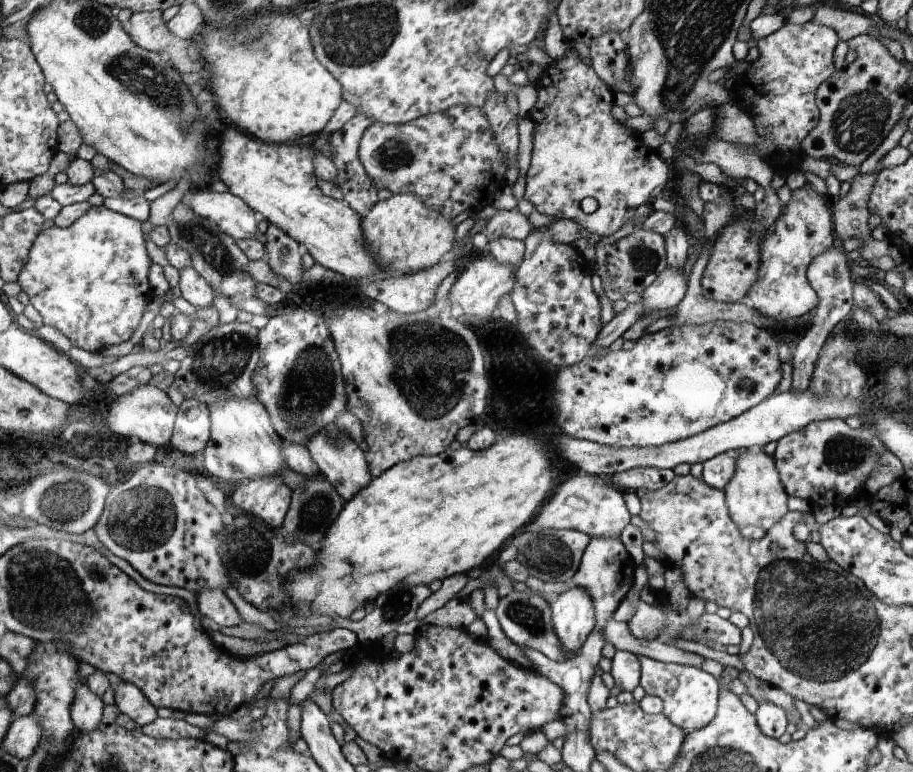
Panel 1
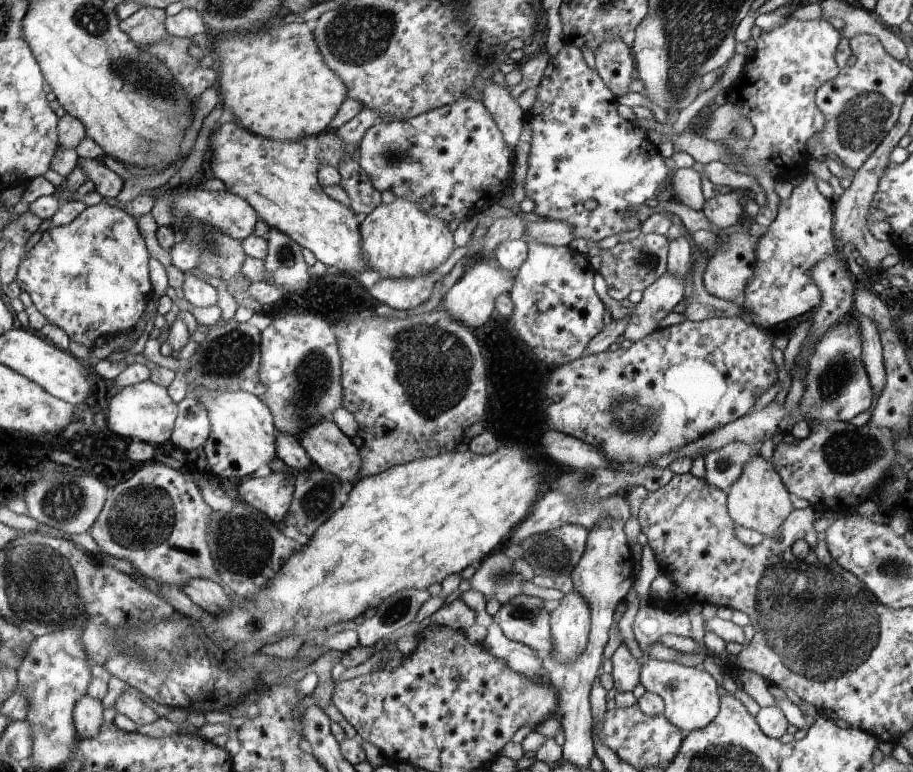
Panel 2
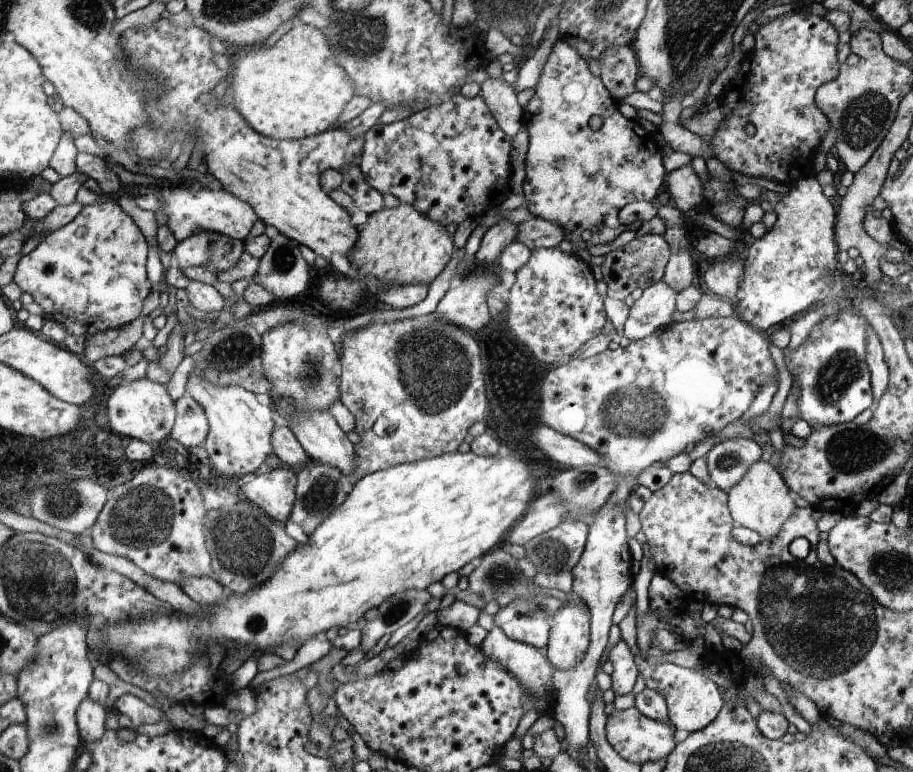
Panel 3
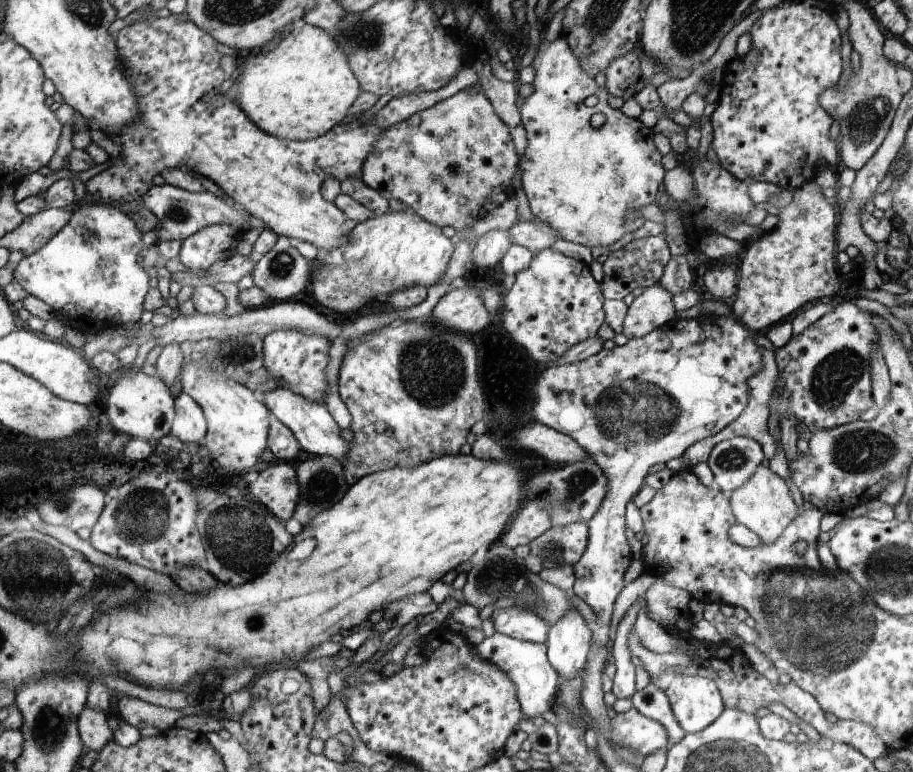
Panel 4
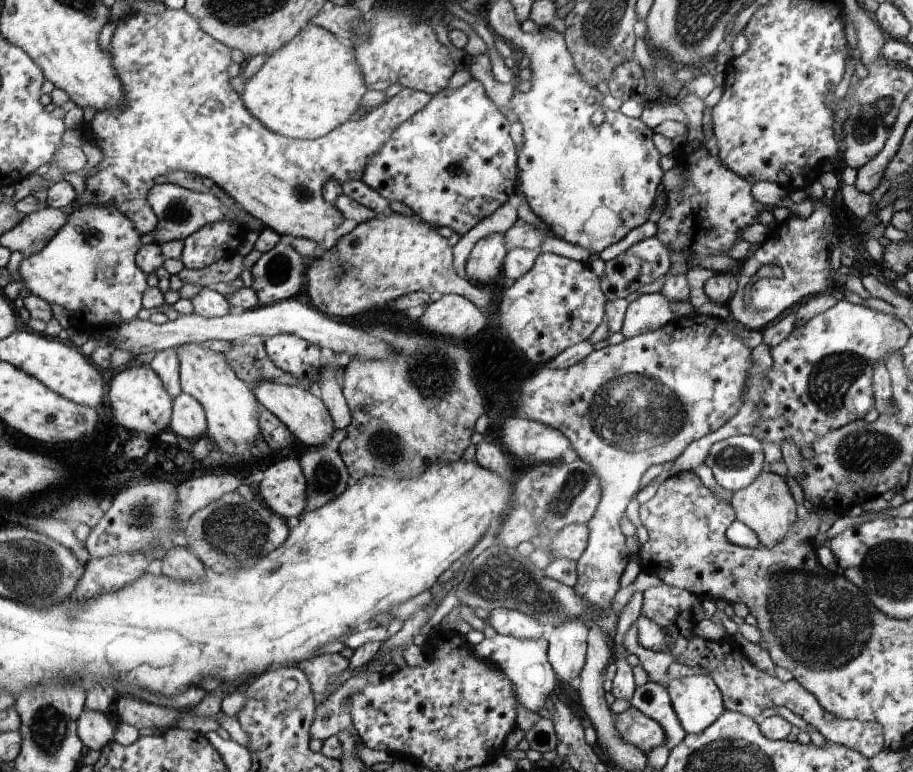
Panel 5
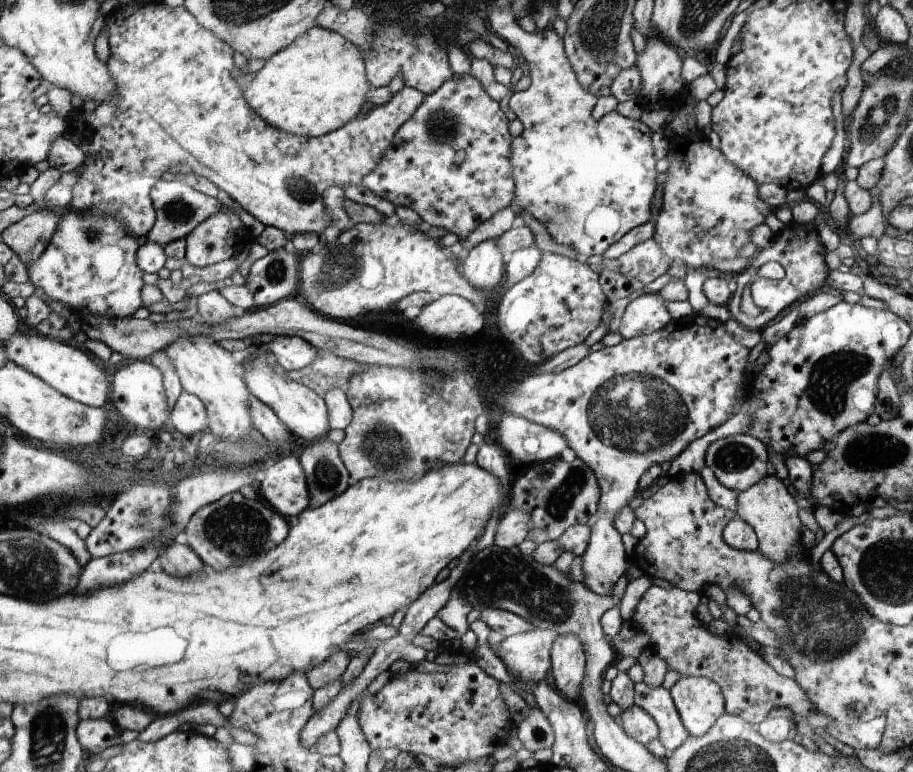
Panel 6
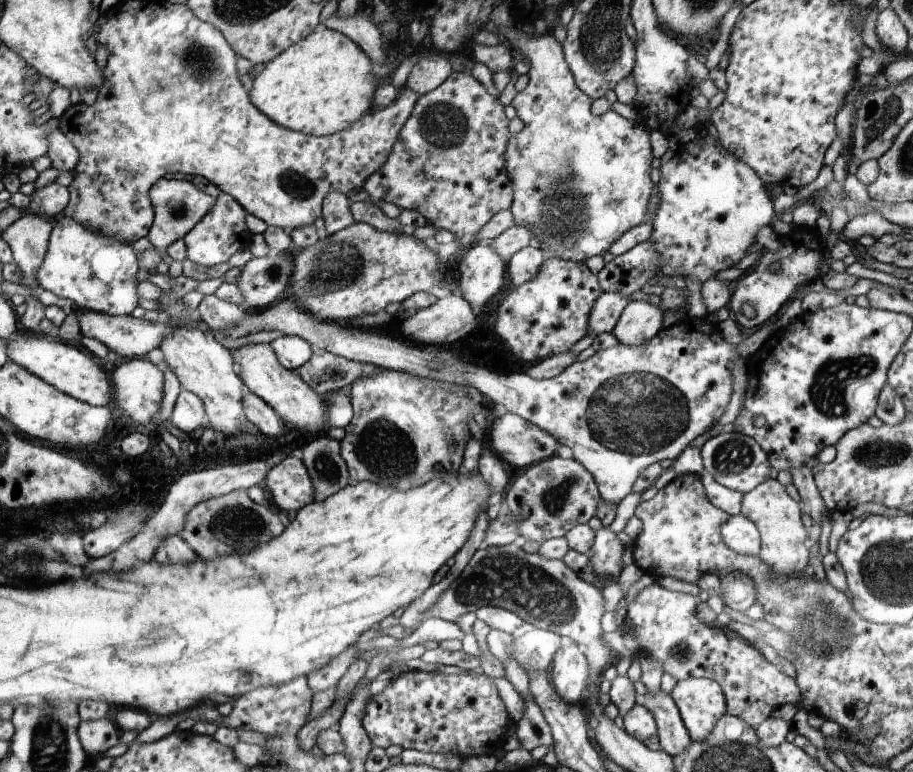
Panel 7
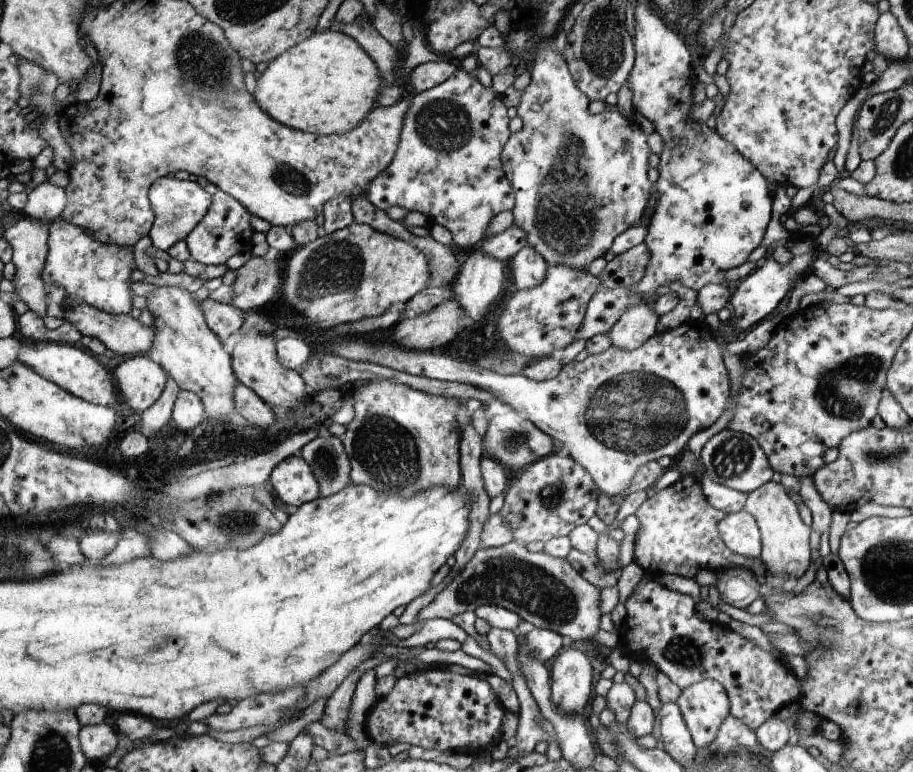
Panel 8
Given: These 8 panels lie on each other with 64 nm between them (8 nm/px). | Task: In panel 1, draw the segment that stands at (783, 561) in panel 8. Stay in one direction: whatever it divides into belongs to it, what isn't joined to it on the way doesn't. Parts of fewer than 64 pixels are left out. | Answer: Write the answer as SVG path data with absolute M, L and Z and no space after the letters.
M749 448L749 450L739 452L735 472L733 472L731 480L727 482L727 486L723 488L729 516L737 524L737 528L757 526L767 532L771 526L775 526L785 516L785 512L787 512L785 494L787 492L785 492L785 486L781 486L783 482L779 482L779 478L777 478L779 470L775 470L775 468L777 466L773 466L773 460L761 448Z

